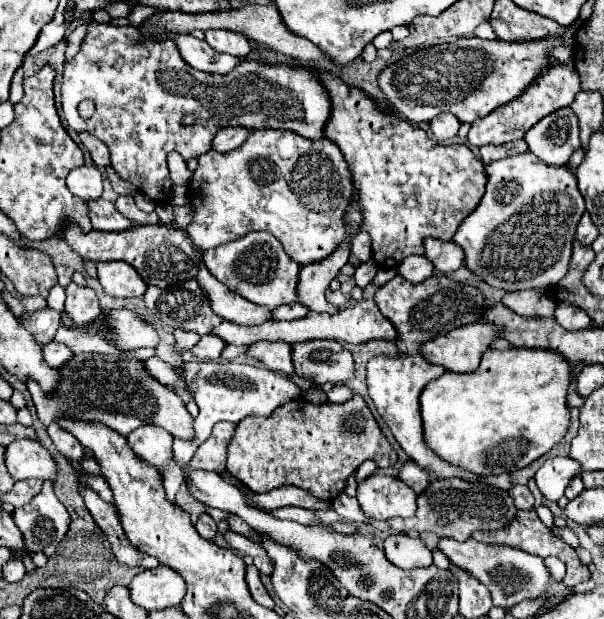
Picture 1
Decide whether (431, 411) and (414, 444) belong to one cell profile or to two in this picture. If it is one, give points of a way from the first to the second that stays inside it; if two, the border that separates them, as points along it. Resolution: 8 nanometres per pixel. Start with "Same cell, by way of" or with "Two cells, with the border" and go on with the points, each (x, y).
Two cells, with the border (445, 370), (441, 377), (430, 381), (422, 389), (419, 396), (425, 444), (446, 463), (464, 468), (466, 471), (477, 476), (488, 475)

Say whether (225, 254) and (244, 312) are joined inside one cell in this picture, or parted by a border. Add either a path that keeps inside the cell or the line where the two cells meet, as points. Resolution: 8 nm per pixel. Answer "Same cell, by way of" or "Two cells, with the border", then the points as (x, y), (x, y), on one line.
Two cells, with the border (211, 273), (213, 278), (224, 283), (229, 290), (241, 295), (241, 298), (248, 299), (249, 302), (263, 307)

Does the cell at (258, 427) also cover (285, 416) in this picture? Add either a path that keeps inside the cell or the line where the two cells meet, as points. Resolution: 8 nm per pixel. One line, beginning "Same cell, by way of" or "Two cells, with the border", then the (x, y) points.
Same cell, by way of (272, 422)

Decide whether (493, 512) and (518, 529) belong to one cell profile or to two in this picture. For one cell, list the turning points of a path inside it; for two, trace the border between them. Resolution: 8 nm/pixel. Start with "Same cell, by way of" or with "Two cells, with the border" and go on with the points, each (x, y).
Two cells, with the border (472, 538), (472, 535), (475, 533), (483, 533), (486, 531), (504, 529), (504, 527), (507, 527), (516, 518), (516, 515), (518, 514), (519, 510)

